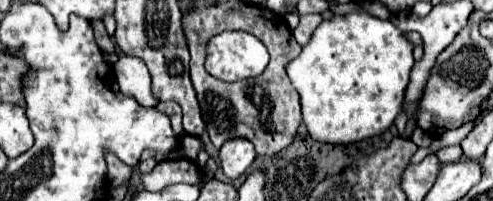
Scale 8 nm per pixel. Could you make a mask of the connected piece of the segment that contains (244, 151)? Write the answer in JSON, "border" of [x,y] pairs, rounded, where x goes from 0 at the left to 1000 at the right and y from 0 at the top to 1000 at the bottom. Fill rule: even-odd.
{"border":[[[489,687],[477,706],[456,706],[444,746],[444,806],[452,836],[452,866],[473,905],[489,886],[505,826],[517,796],[517,736],[505,706],[493,706]]]}

